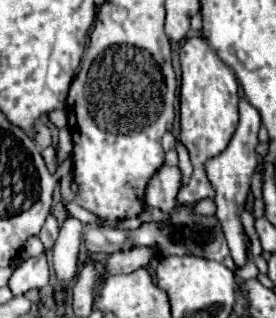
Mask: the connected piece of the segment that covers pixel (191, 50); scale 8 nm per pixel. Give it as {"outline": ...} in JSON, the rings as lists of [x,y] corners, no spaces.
{"outline":[[[187,38],[187,42],[183,44],[183,48],[179,52],[181,62],[181,72],[183,72],[183,80],[181,80],[179,90],[180,103],[180,133],[179,140],[181,144],[189,150],[189,158],[193,164],[193,174],[187,182],[187,186],[183,186],[177,194],[177,206],[181,204],[197,204],[203,198],[213,198],[213,186],[205,174],[203,164],[221,154],[235,128],[239,122],[239,112],[237,112],[237,102],[239,102],[239,86],[237,86],[237,78],[235,74],[229,70],[229,66],[225,66],[217,54],[209,48],[205,38]]]}

